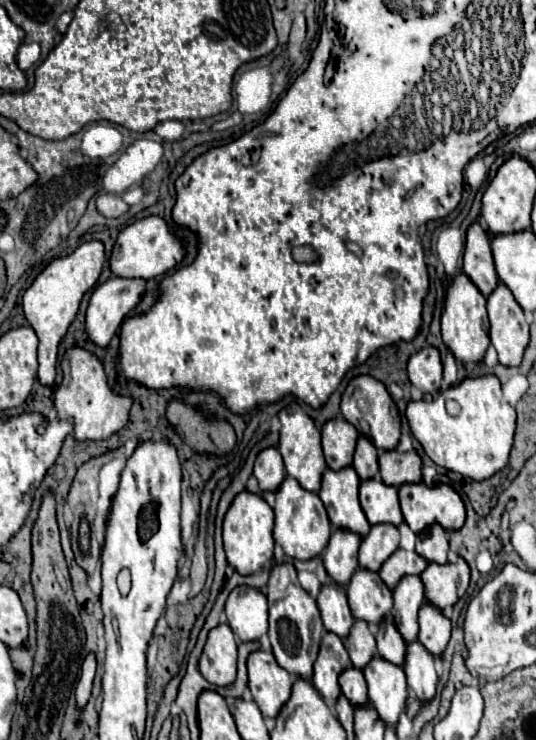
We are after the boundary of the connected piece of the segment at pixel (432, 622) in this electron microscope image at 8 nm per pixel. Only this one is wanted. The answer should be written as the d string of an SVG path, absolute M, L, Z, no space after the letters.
M424 601L418 611L418 623L418 641L434 655L442 653L450 641L450 619L444 615L444 611L430 601Z

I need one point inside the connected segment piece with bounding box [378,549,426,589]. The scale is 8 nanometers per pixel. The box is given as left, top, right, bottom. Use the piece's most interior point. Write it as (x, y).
(402, 562)

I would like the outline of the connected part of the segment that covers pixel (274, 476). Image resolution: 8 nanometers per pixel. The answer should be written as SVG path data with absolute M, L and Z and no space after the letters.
M268 447L258 453L254 461L254 477L260 483L260 489L274 491L284 479L284 461L276 447Z

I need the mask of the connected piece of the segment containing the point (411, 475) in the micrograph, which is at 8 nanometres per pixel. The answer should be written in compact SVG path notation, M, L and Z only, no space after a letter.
M416 449L410 451L382 451L378 455L378 463L380 463L380 475L382 481L386 485L394 485L400 487L404 483L412 483L412 481L420 481L422 479L422 461Z

